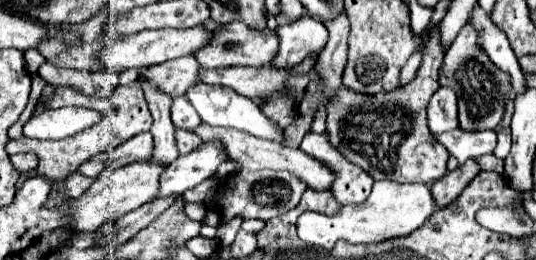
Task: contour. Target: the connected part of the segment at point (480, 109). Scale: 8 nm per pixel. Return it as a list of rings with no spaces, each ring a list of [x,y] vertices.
[[[468,20],[444,56],[440,68],[440,86],[448,86],[458,96],[458,120],[466,132],[494,130],[506,112],[506,100],[512,96],[510,74],[502,72],[478,44],[480,32]]]

